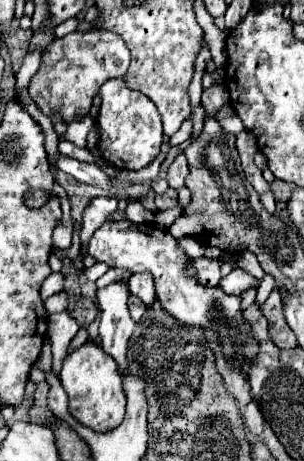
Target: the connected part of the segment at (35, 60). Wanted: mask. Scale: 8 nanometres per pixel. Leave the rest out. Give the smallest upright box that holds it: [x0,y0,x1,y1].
[17,49,41,89]

